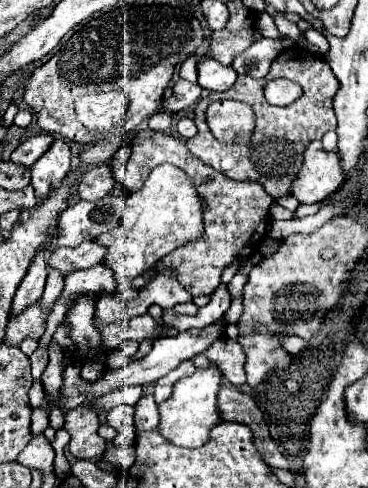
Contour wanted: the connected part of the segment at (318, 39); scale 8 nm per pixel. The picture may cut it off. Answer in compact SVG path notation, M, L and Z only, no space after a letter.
M308 29L304 31L304 34L306 36L306 39L310 43L316 45L320 49L320 51L323 52L324 54L327 53L330 45L326 38L320 32L314 29Z

